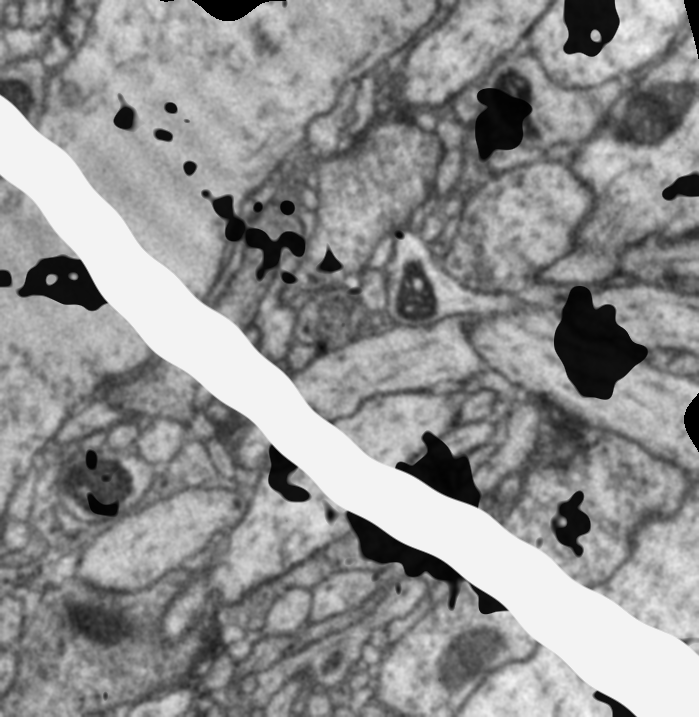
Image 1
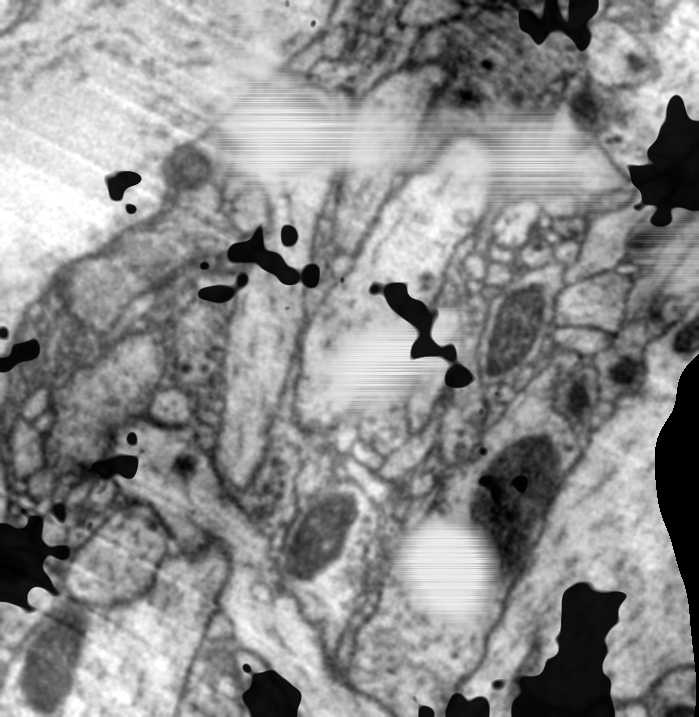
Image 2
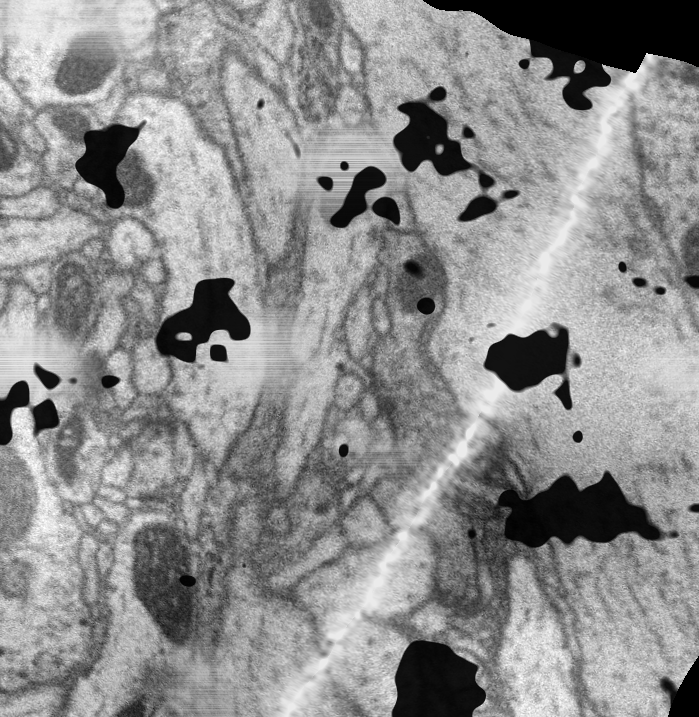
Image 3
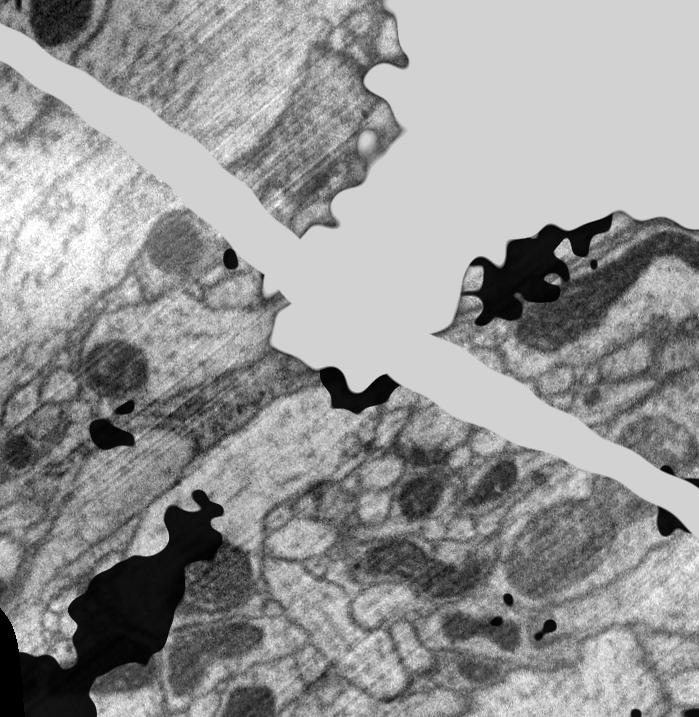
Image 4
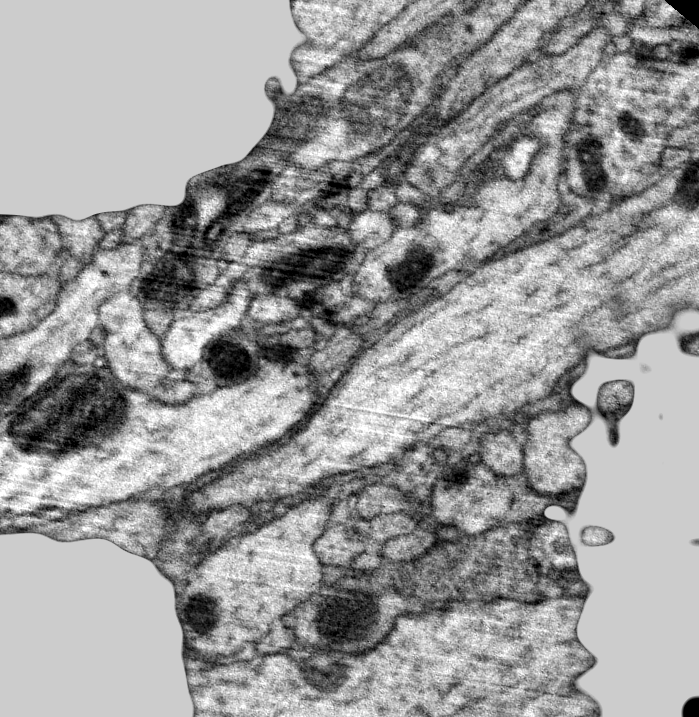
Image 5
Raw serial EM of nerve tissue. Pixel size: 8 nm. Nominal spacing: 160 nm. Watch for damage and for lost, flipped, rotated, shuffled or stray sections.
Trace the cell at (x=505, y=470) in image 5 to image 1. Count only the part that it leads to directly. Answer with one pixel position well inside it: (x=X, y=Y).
(x=373, y=295)

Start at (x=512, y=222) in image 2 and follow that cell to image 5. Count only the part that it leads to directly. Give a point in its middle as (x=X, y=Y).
(x=187, y=339)

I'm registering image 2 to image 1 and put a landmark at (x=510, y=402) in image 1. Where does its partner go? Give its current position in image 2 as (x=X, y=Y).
(x=300, y=538)

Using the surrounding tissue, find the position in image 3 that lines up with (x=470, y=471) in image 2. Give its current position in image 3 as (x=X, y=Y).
(x=46, y=480)

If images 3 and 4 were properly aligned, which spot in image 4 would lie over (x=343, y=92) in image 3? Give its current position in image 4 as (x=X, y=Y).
(x=62, y=401)

